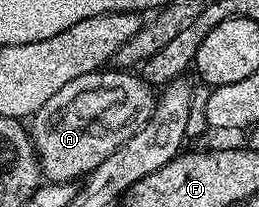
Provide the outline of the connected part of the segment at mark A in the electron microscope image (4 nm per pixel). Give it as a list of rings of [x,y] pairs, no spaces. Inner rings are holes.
[[[96,75],[91,81],[100,93],[88,89],[84,98],[80,98],[81,82],[71,81],[34,114],[34,150],[45,182],[52,183],[50,169],[70,169],[80,163],[84,163],[82,167],[90,174],[115,149],[126,144],[135,133],[139,133],[144,122],[152,117],[154,89],[138,75],[132,75],[125,81],[103,81],[100,75]],[[116,97],[125,97],[124,105],[119,105]]]

